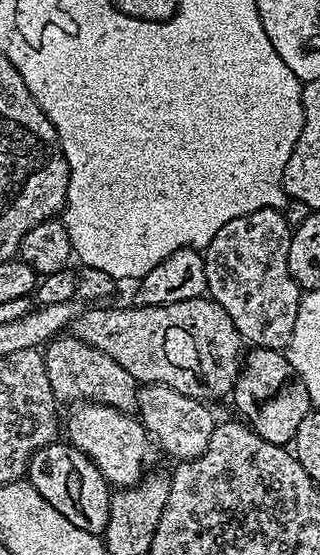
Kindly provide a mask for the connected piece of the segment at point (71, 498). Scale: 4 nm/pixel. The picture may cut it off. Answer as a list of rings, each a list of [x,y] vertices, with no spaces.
[[[66,441],[50,443],[33,453],[33,457],[27,462],[25,479],[33,485],[33,489],[37,489],[37,493],[41,493],[41,497],[45,497],[45,501],[49,501],[49,505],[53,505],[53,509],[57,509],[57,513],[61,513],[61,517],[73,521],[77,529],[85,529],[85,533],[102,536],[109,521],[109,505],[113,491],[101,469],[97,469],[97,465],[88,455]]]

